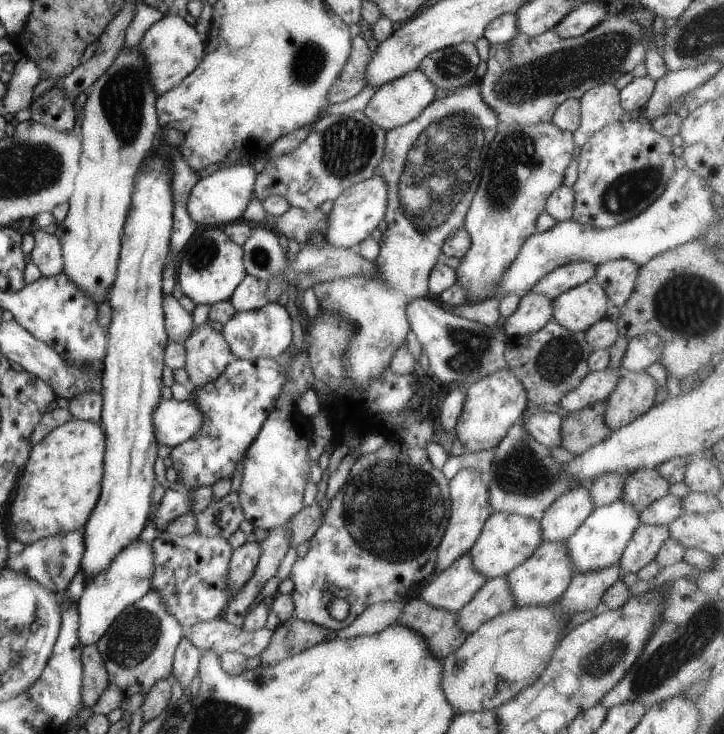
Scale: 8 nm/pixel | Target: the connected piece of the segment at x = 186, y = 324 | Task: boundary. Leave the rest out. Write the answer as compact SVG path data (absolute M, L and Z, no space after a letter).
M164 295L163 310L165 314L165 327L168 333L168 343L184 344L192 334L194 318L191 312L185 310L173 295Z

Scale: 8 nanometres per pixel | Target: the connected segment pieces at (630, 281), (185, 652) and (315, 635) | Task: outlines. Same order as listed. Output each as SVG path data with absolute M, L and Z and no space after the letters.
M617 258L599 264L594 280L602 285L604 292L614 306L621 306L628 300L635 286L639 266L628 258Z
M184 634L183 639L178 644L178 648L175 650L171 673L186 693L190 689L192 680L199 674L199 664L202 655L202 650L196 648L190 640L186 639Z
M292 616L273 630L270 644L260 655L261 663L264 666L278 664L315 644L336 638L337 631Z

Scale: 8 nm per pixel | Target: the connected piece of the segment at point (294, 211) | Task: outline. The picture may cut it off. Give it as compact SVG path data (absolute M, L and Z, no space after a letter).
M290 207L282 216L276 217L276 226L272 230L282 234L288 240L296 240L300 244L306 245L312 232L320 232L322 235L326 233L328 213L322 212L320 207L312 212Z

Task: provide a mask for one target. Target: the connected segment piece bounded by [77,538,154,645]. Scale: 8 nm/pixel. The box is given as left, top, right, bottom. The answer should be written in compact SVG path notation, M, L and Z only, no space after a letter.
M136 538L112 560L112 564L104 572L100 572L98 576L87 581L77 604L79 614L77 633L80 642L83 645L96 644L120 612L138 602L152 588L150 586L152 576L154 576L152 543L142 542Z

